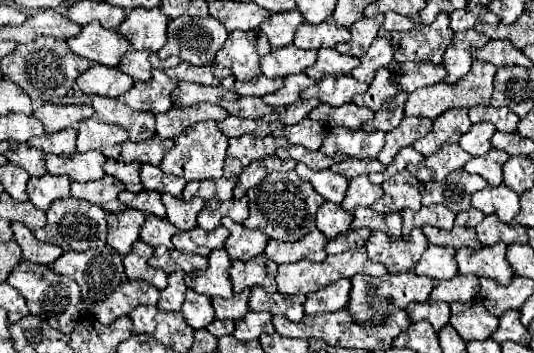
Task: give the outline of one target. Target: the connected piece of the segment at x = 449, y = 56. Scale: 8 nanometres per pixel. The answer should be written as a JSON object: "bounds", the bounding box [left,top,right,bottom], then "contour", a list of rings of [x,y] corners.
{"bounds":[444,28,488,84],"contour":[[[474,28],[456,32],[450,48],[444,54],[444,68],[448,70],[444,82],[456,84],[456,80],[464,78],[472,66],[472,50],[484,46],[486,42],[488,42],[488,34],[480,34]]]}

